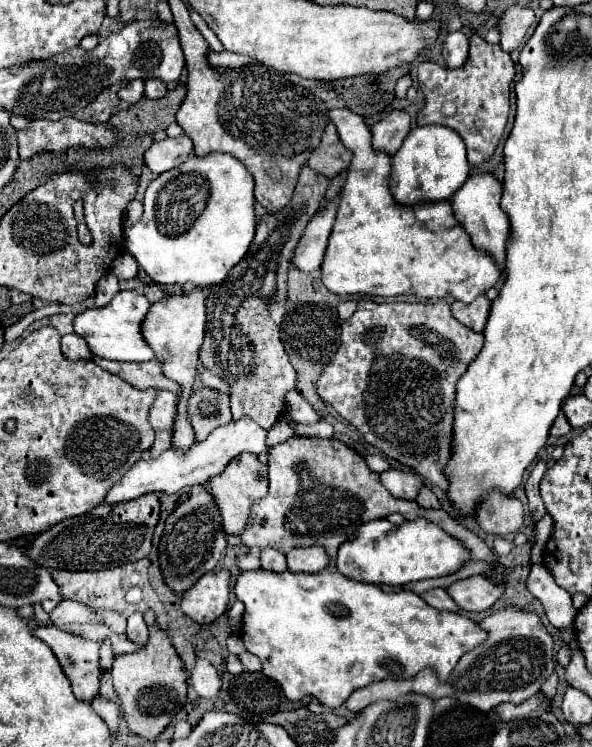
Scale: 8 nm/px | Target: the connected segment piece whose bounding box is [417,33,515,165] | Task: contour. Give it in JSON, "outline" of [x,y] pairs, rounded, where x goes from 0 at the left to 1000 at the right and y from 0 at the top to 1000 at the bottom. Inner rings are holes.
{"outline":[[[806,44],[792,50],[789,82],[772,90],[745,90],[731,82],[718,82],[704,92],[704,108],[718,124],[718,141],[704,151],[704,167],[742,165],[769,173],[785,194],[796,221],[826,216],[850,181],[860,154],[860,116],[870,103],[870,87],[843,60],[829,60]]]}

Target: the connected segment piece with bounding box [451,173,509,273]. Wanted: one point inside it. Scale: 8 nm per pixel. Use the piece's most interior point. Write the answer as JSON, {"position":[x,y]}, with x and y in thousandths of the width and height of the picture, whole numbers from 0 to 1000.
{"position":[804,274]}

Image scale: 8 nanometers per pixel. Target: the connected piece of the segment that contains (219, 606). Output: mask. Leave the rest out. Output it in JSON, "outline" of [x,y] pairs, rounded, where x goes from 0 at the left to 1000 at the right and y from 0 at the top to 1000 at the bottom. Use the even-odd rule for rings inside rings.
{"outline":[[[346,767],[319,791],[309,794],[306,815],[316,826],[340,837],[363,834],[383,818],[387,807],[387,767]]]}

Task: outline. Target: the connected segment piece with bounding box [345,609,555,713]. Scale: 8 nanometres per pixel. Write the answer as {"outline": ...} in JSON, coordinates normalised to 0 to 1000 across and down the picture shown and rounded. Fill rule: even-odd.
{"outline":[[[846,815],[840,821],[823,823],[816,831],[806,834],[819,847],[819,861],[806,863],[799,871],[789,871],[775,888],[772,896],[765,896],[765,904],[752,914],[742,914],[738,904],[731,898],[715,896],[704,909],[650,909],[637,912],[623,920],[596,925],[586,936],[586,949],[596,954],[613,952],[623,941],[640,936],[671,936],[674,930],[684,930],[691,925],[725,930],[731,936],[745,933],[769,933],[779,941],[799,944],[809,952],[826,954],[836,944],[846,941],[883,941],[894,933],[900,933],[921,909],[938,896],[938,855],[921,842],[914,829],[904,821],[890,821],[880,815]]]}

